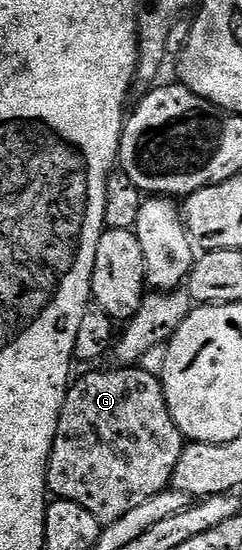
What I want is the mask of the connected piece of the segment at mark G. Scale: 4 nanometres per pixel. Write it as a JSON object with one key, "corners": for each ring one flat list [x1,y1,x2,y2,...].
{"corners":[[139,365,115,369,84,374,69,385,60,409,52,455,48,458,49,491,56,498,82,504,82,508,102,524,122,520,126,512,138,508,138,504,150,500,150,496,158,496,158,492,169,489,174,464,178,464,178,456,182,456,186,445,183,432,170,416,163,381,141,370]]}

